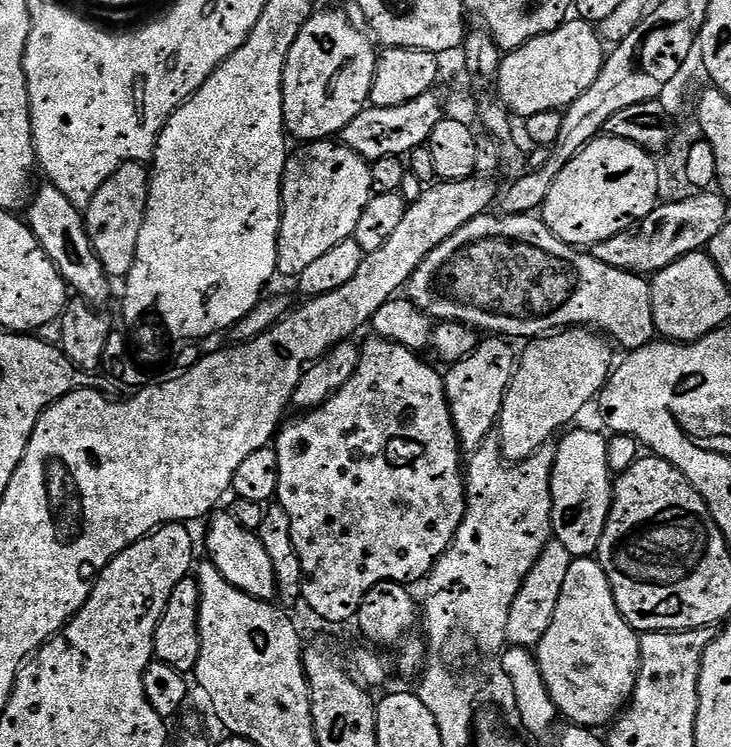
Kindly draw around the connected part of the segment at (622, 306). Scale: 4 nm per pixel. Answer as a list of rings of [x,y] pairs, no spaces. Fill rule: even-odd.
[[[485,214],[466,222],[462,230],[430,250],[430,254],[426,254],[422,263],[412,271],[406,296],[414,301],[418,310],[432,317],[433,321],[456,320],[500,338],[543,338],[561,330],[595,326],[601,333],[609,332],[624,350],[645,348],[657,339],[652,286],[643,275],[606,266],[606,262],[598,262],[587,251],[563,244],[539,215],[492,215]]]

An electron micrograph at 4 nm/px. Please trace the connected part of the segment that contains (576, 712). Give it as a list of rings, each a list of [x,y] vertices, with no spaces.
[[[573,559],[562,594],[558,594],[558,606],[554,606],[550,630],[546,630],[534,655],[540,661],[540,673],[550,690],[550,698],[554,698],[557,713],[573,725],[593,730],[599,729],[599,724],[611,725],[631,701],[640,669],[640,636],[618,610],[599,559]]]

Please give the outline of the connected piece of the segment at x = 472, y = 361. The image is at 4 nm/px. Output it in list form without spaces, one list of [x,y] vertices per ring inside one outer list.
[[[488,338],[485,342],[477,343],[476,349],[466,358],[462,358],[456,364],[447,369],[444,376],[444,389],[448,395],[448,405],[452,421],[456,427],[456,437],[460,440],[461,449],[465,453],[471,454],[479,450],[484,440],[493,435],[498,424],[500,407],[504,401],[504,395],[508,392],[508,387],[512,385],[512,374],[516,370],[518,363],[517,353],[512,353],[511,343],[500,338]]]

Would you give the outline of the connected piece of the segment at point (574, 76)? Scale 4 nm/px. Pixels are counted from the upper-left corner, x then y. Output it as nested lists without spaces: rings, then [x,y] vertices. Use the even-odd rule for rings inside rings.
[[[579,18],[569,19],[558,30],[542,34],[520,48],[513,48],[500,61],[498,97],[513,117],[527,118],[543,112],[559,112],[574,101],[604,69],[606,47],[593,25]]]

